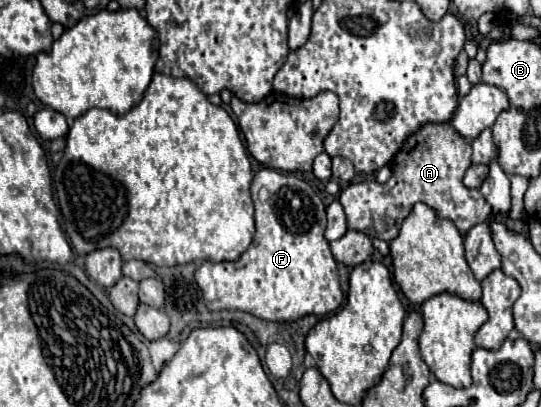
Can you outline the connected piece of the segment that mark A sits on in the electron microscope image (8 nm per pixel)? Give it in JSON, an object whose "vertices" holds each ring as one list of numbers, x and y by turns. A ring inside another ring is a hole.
{"vertices":[[431,123,415,131,395,157,391,179,381,185,377,181,353,183,341,191,341,205,347,215,347,229,361,231,369,237,391,241,399,235,403,219,415,203,425,203,435,209,439,219,451,219,461,235,473,225,483,223,493,213,479,189,467,189,463,175,471,165,471,145,449,123]]}

